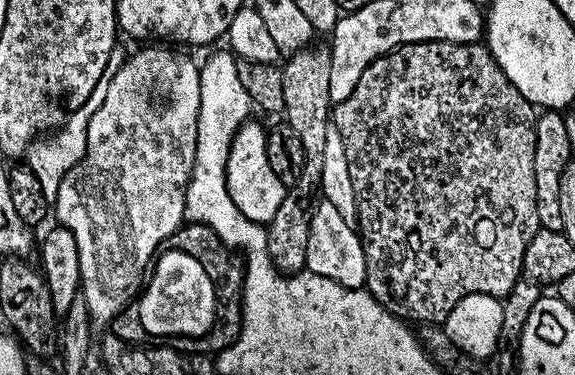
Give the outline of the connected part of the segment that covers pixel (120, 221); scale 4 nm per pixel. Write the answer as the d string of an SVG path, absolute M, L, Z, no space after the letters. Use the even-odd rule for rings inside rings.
M142 46L139 52L134 52L131 54L130 57L125 57L122 60L122 65L120 66L120 70L117 71L115 77L112 78L111 82L109 83L108 87L108 94L105 95L104 102L101 103L99 107L97 107L96 112L92 114L91 121L88 122L87 128L87 150L86 153L64 176L62 177L62 181L59 184L59 192L56 194L54 200L52 201L52 212L53 215L56 217L58 215L57 223L61 225L61 227L67 228L68 231L72 234L72 238L76 238L76 250L80 254L80 274L82 275L82 282L80 285L80 296L81 299L85 300L86 302L86 310L90 318L90 323L93 325L95 329L102 328L104 329L107 326L110 326L115 317L122 315L126 308L131 307L132 301L139 295L140 289L143 287L144 284L144 277L147 275L148 269L151 267L152 261L156 255L156 253L173 237L174 233L178 231L179 228L182 227L184 223L184 217L186 214L186 187L188 186L188 182L190 181L190 175L194 173L194 163L196 162L196 142L198 141L198 115L200 114L200 68L199 65L196 63L193 64L192 61L189 60L188 57L185 56L185 51L182 50L175 50L173 47L170 46L162 46L166 48L146 48L150 46ZM150 92L178 92L175 94L174 97L171 98L170 104L166 104L161 108L158 104L153 104L150 101Z

